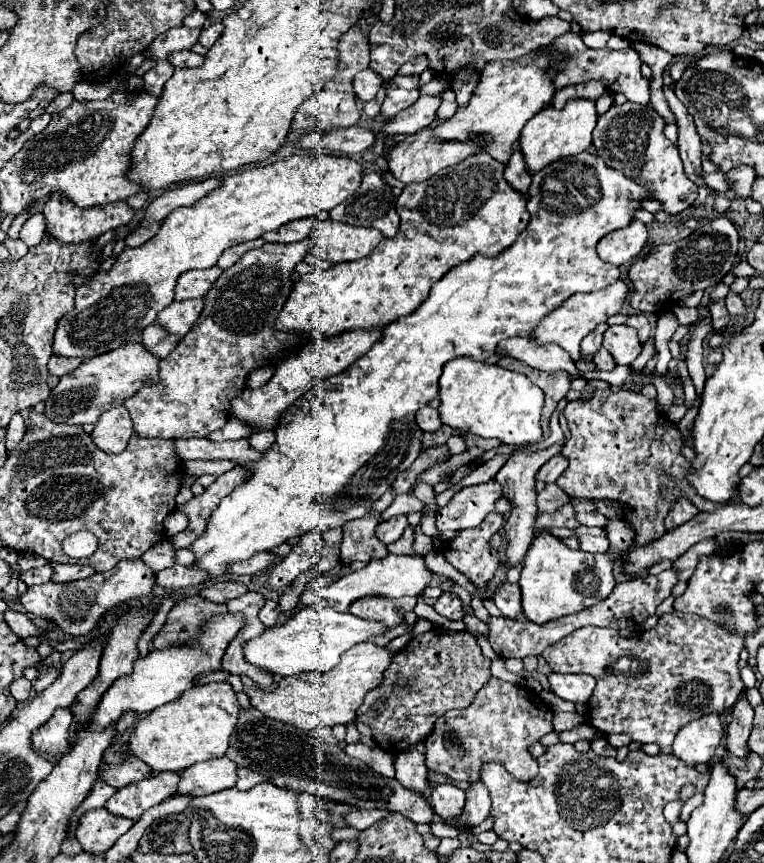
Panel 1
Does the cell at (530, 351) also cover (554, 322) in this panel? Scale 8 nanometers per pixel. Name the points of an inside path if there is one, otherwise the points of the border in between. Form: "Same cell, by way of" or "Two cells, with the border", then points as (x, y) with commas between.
Two cells, with the border (531, 337), (537, 343), (543, 345), (547, 343), (558, 344), (566, 352), (569, 352), (572, 360), (577, 363)

